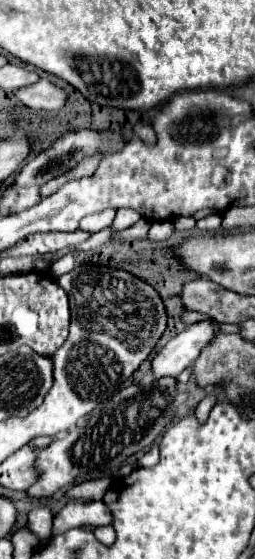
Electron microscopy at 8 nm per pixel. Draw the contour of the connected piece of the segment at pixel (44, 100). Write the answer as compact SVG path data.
M48 79L24 87L22 91L16 91L16 97L20 103L36 111L58 111L68 101L68 93Z

